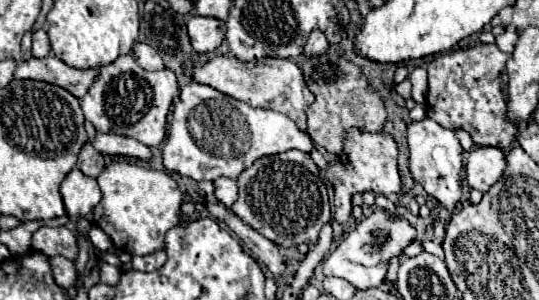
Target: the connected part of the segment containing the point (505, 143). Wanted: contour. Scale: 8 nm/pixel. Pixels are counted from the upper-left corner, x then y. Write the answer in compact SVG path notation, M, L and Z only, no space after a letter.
M487 43L469 45L435 57L427 67L427 117L445 129L467 131L477 147L509 149L519 135L519 127L515 121L507 119L507 95L503 85L507 59L507 53L503 53L497 45Z

